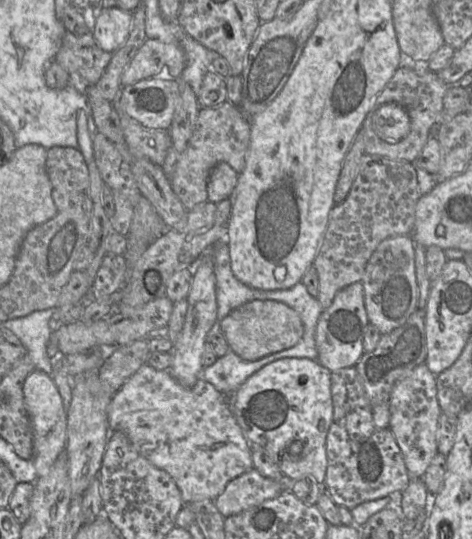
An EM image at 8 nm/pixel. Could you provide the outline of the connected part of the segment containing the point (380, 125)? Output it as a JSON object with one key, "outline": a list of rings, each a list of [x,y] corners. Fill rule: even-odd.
{"outline":[[[385,103],[373,113],[374,129],[389,143],[399,142],[410,131],[410,117],[399,104]]]}

